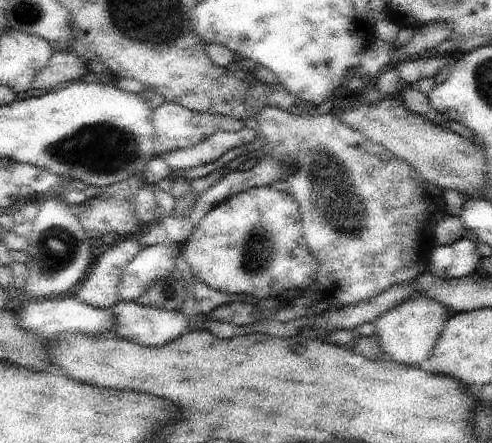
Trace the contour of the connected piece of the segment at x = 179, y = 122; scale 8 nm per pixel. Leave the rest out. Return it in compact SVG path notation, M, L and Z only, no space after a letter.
M169 101L164 102L162 106L158 106L154 110L152 116L154 126L154 147L158 157L160 154L166 154L170 150L178 150L178 148L191 148L205 142L212 134L218 130L236 132L244 128L244 122L228 116L218 116L218 114L198 113L187 110L180 104Z

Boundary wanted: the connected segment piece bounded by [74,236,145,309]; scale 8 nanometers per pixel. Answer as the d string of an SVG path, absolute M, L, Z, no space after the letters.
M139 236L122 240L97 253L96 266L77 287L74 295L89 306L112 309L120 303L120 280L126 266L142 250Z

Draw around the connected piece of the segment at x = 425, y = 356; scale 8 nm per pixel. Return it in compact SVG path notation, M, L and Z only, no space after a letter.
M418 294L408 300L402 300L398 306L394 306L378 320L374 320L374 326L376 326L374 336L378 339L378 344L386 358L392 358L396 362L409 366L428 367L434 346L442 330L446 328L448 318L451 318L450 313L451 311L440 302Z

